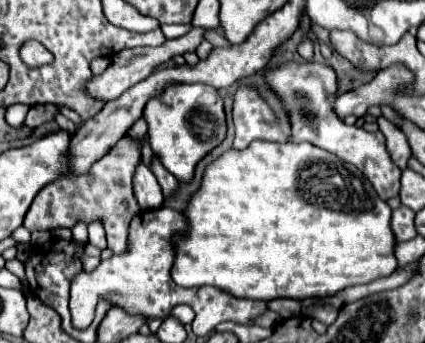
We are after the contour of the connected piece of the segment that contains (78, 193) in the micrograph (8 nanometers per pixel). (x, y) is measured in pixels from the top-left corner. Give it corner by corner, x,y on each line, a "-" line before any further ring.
129,137
121,139
105,157
101,157
93,167
79,177
59,177
39,191
35,203
31,203
23,225
29,231
49,231
55,227
69,227
69,217
99,217
107,233
107,247
113,253
123,253
127,249
127,229
129,221
139,213
137,199
133,195
131,177
141,157
139,141

